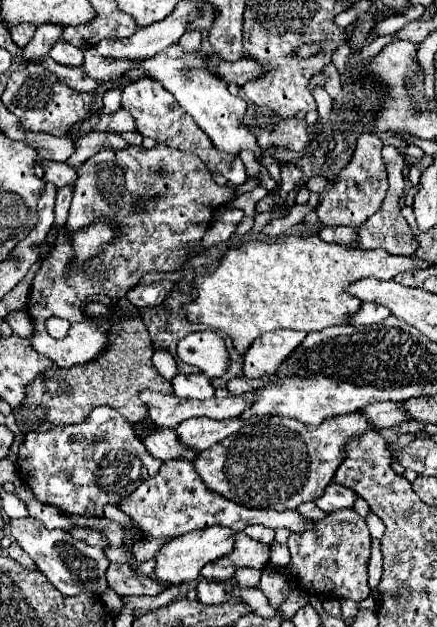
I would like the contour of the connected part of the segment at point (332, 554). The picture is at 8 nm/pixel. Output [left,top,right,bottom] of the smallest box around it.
[288,509,372,603]

